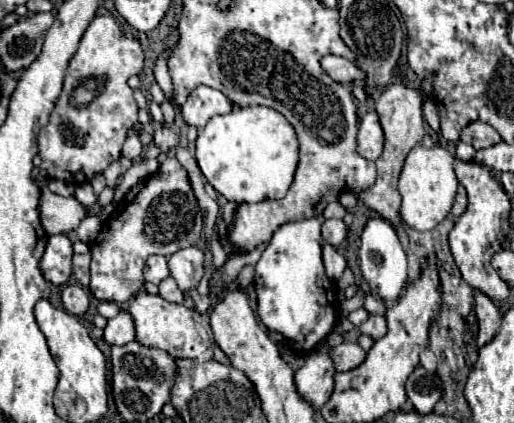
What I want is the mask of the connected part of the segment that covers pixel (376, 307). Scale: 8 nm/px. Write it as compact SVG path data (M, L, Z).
M367 295L363 307L365 307L369 313L375 313L375 315L383 315L383 313L385 313L383 301L381 301L381 299L375 299L375 297L371 297L371 295Z

